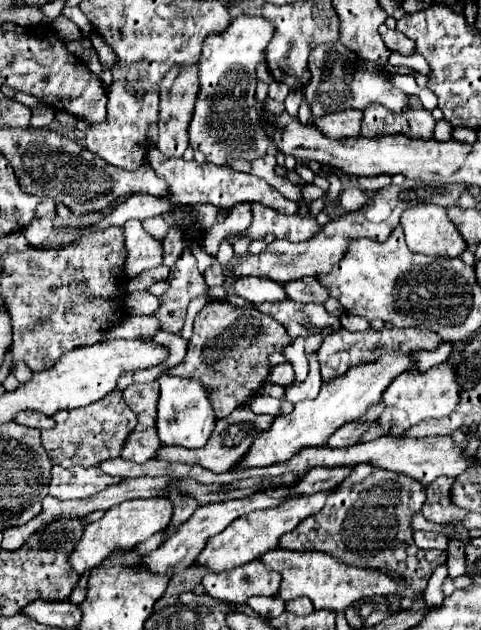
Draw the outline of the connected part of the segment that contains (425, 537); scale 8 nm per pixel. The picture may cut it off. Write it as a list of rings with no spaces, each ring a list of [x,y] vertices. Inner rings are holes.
[[[415,532],[415,542],[421,548],[439,548],[439,550],[447,550],[447,542],[449,538],[443,534],[435,534],[435,532]]]

